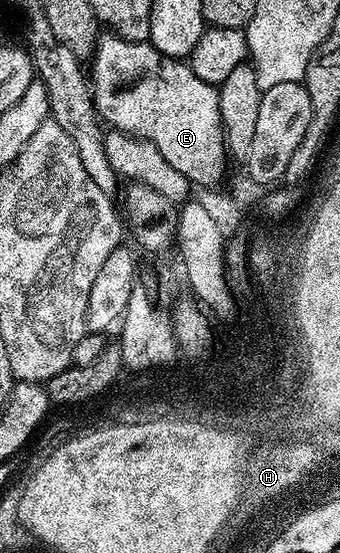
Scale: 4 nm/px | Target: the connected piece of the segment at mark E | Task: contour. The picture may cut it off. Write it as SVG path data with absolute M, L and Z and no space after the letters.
M113 39L113 44L101 42L90 61L90 85L93 102L99 119L109 129L128 132L139 140L149 140L186 178L196 186L216 186L222 176L222 168L229 157L224 143L222 114L218 110L219 87L202 82L198 74L184 60L164 56L151 42L135 44L129 40Z

